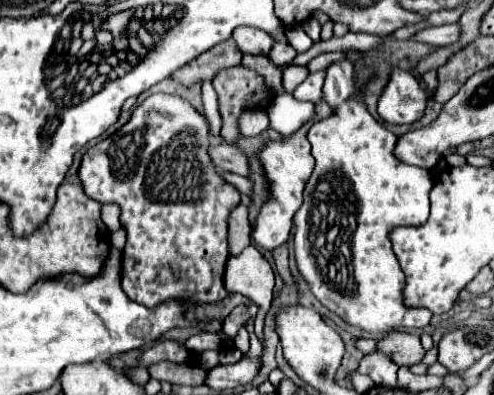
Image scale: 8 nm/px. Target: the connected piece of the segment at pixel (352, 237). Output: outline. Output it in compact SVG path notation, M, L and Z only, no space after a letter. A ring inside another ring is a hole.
M338 61L338 63L332 63L328 67L328 79L324 83L324 99L336 109L334 115L330 115L328 119L324 121L318 121L316 125L312 125L312 129L308 131L308 141L312 143L312 155L316 159L316 167L312 171L312 177L310 181L306 183L306 189L304 189L304 203L300 207L300 211L296 213L294 217L294 257L296 257L296 265L298 265L298 271L300 275L304 277L304 281L308 283L312 295L332 313L336 313L338 317L342 317L346 323L354 325L354 327L360 327L368 333L374 333L374 335L386 335L390 331L398 331L400 327L406 327L406 329L422 329L430 323L430 317L432 313L428 313L428 309L404 309L404 305L400 305L400 289L404 289L404 273L400 273L400 265L392 253L392 243L388 241L388 233L398 227L398 225L420 225L422 221L428 219L430 215L430 199L428 199L428 193L434 185L434 179L432 179L432 173L428 169L416 169L414 165L400 165L398 161L392 161L392 145L396 145L396 135L392 131L388 131L386 127L382 127L368 111L366 111L366 105L362 103L362 99L356 95L356 89L354 89L354 81L350 83L350 77L354 77L354 65L350 61Z

